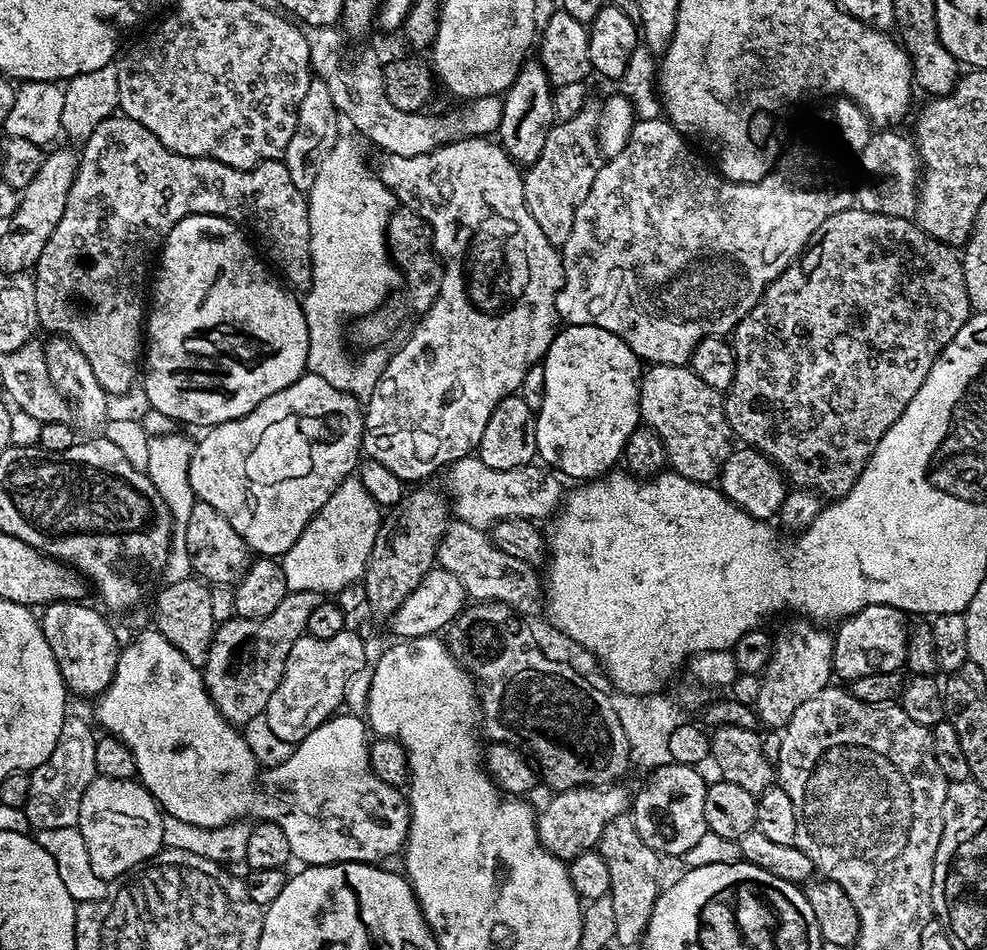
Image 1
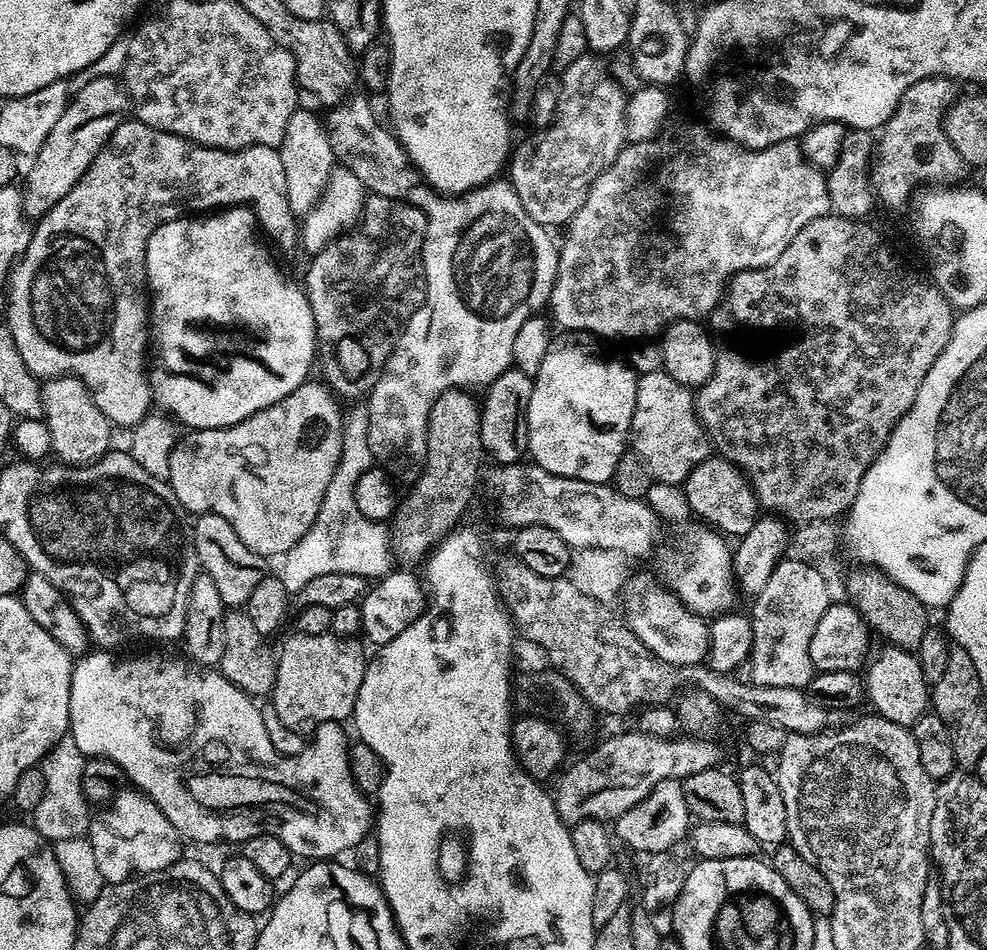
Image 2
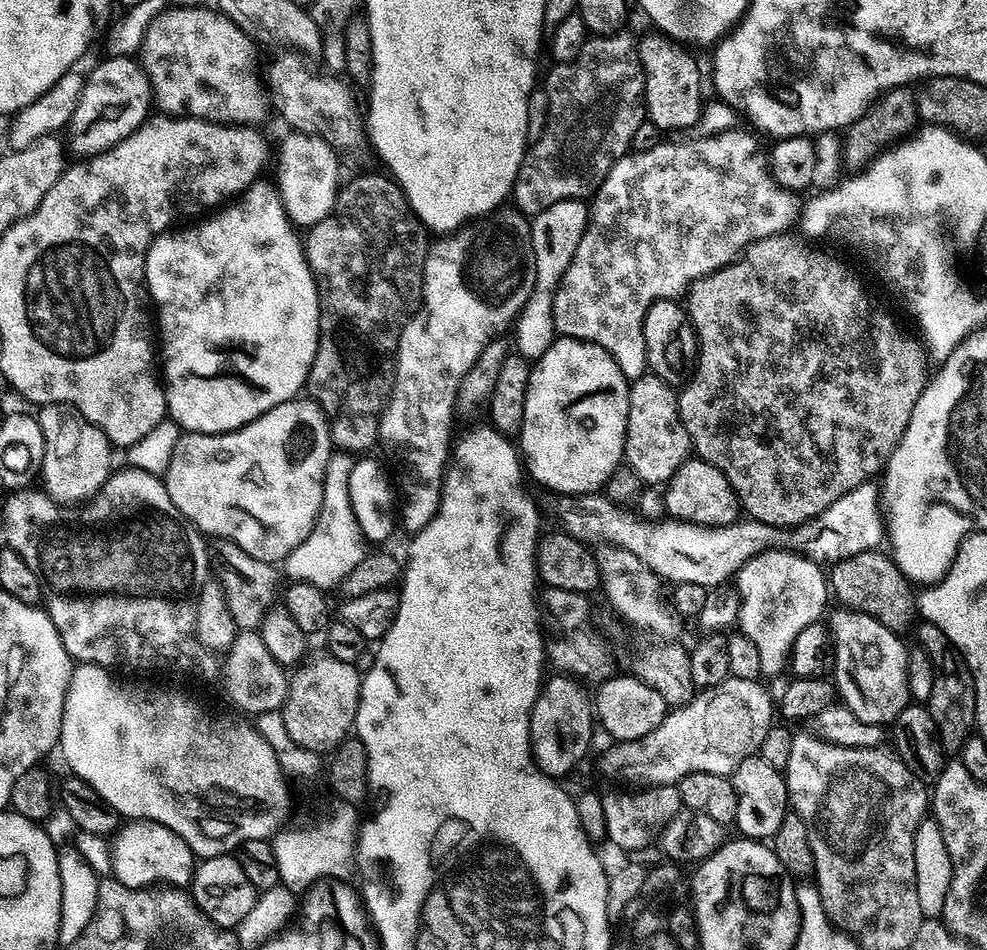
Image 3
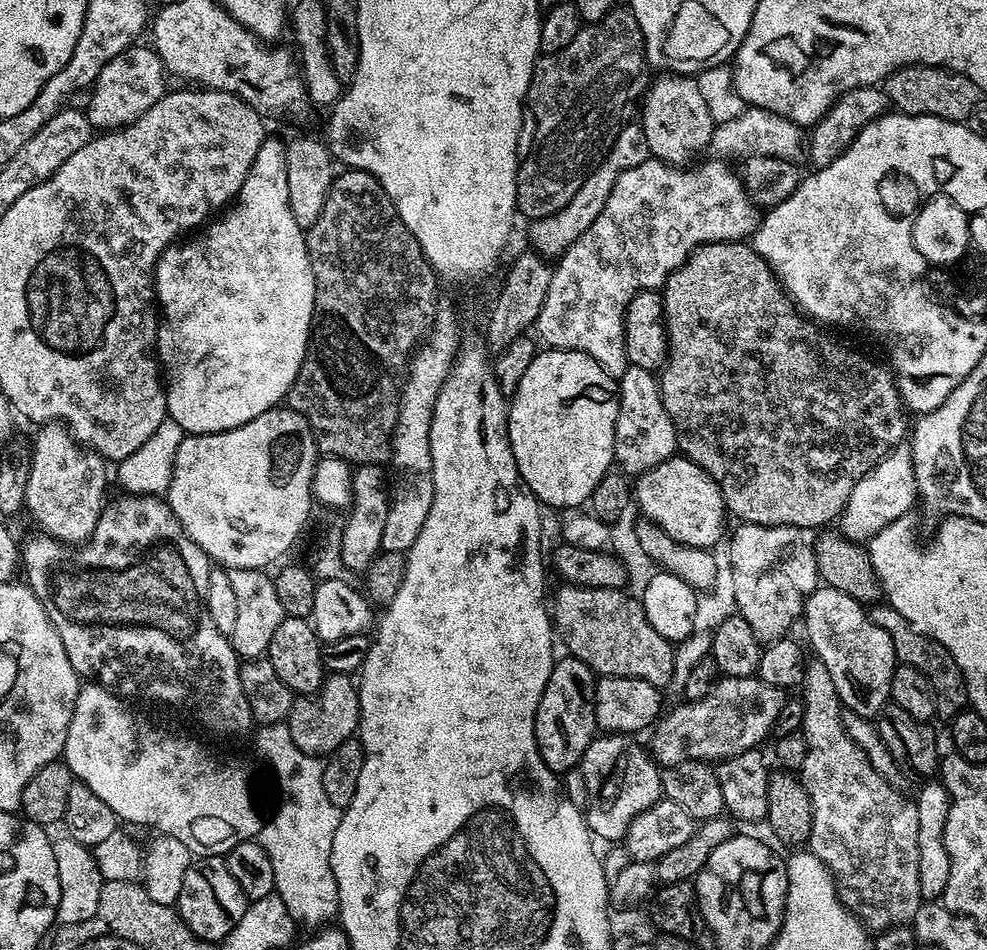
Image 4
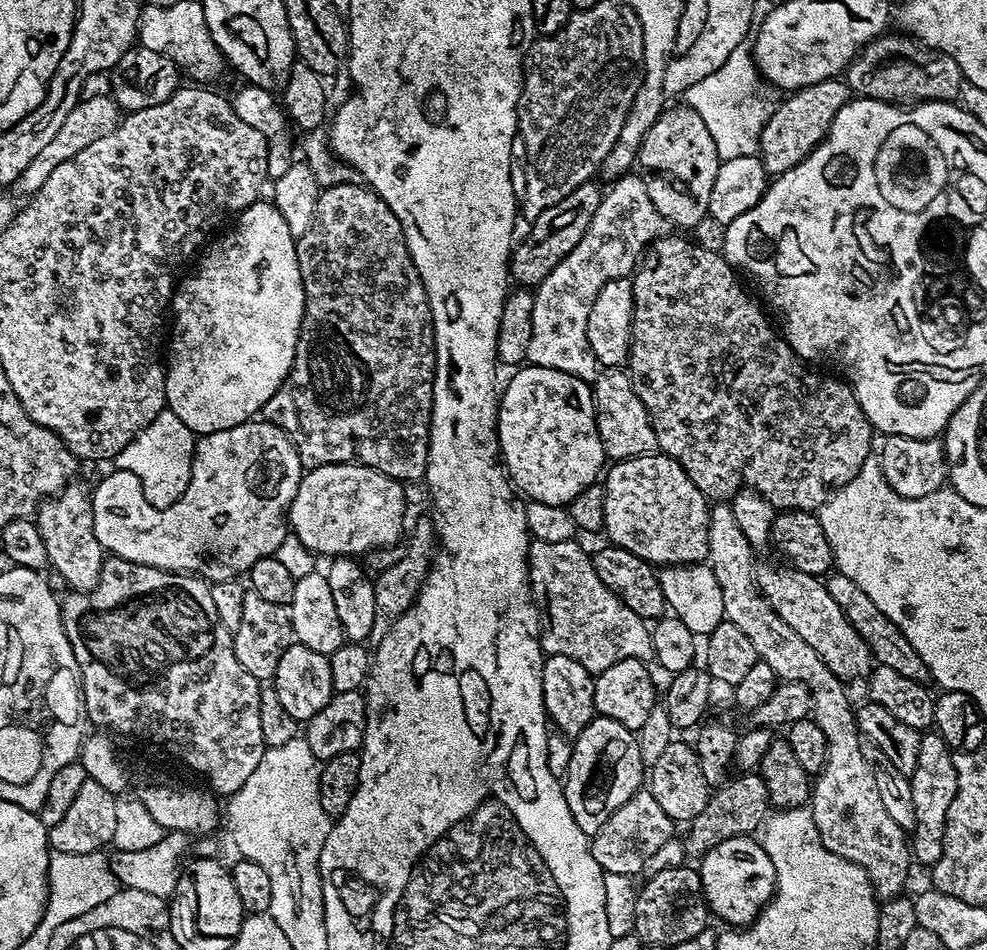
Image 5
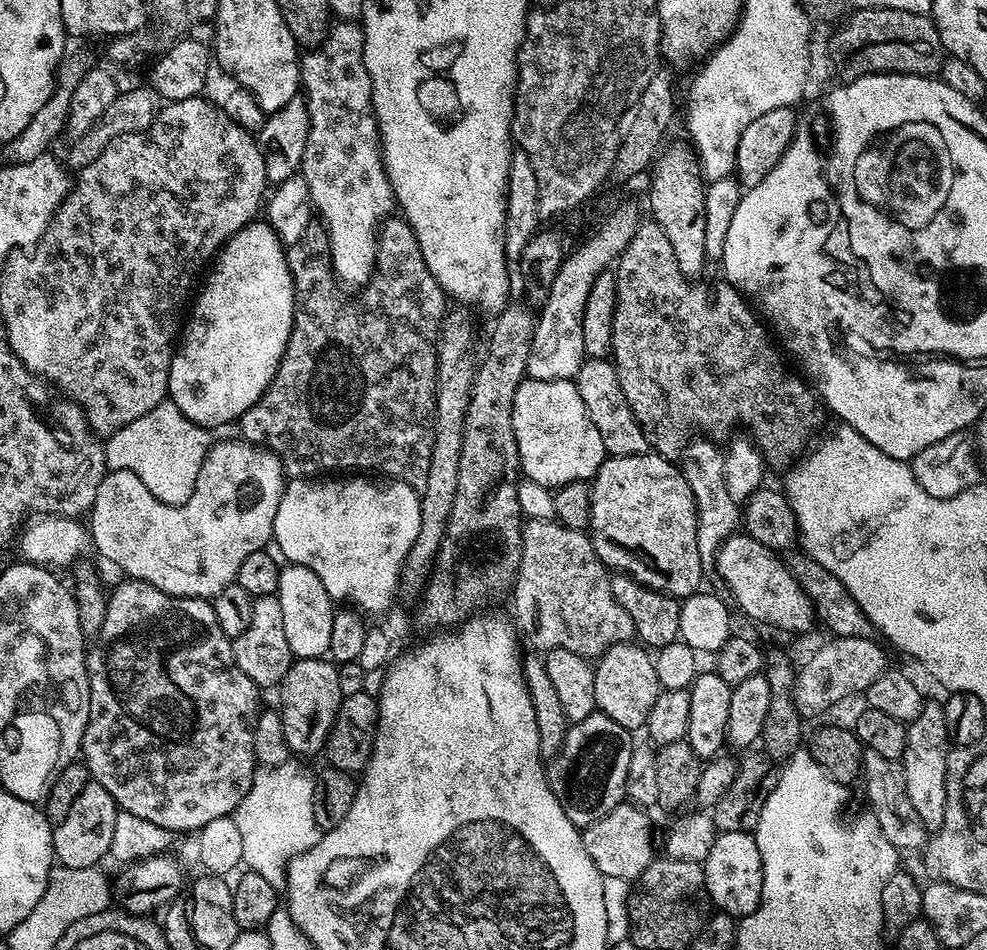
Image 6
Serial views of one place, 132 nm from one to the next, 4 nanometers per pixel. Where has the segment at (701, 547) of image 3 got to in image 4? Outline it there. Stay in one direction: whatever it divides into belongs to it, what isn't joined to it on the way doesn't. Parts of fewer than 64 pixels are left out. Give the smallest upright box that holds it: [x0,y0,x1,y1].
[838,446,917,542]

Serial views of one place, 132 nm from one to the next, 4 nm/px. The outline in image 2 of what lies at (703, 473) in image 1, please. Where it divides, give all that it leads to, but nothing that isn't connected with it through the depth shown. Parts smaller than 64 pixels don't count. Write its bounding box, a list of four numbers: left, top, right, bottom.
[630,370,710,485]

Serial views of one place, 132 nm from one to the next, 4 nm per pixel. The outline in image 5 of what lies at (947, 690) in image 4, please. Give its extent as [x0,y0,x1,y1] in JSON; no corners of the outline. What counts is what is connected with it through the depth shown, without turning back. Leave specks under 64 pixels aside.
[826,570,929,685]

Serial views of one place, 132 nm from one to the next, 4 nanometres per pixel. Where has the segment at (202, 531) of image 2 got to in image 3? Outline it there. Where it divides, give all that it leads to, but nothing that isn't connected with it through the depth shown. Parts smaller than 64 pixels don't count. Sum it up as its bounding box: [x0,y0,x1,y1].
[208,538,278,629]

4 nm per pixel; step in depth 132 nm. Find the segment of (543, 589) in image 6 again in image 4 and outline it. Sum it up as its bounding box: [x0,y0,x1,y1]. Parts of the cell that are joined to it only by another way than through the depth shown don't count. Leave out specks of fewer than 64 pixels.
[550,584,674,689]

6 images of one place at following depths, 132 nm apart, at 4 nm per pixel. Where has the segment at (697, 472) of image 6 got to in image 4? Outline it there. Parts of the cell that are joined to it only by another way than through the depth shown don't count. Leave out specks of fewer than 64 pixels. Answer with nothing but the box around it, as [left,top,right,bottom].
[798,658,922,934]

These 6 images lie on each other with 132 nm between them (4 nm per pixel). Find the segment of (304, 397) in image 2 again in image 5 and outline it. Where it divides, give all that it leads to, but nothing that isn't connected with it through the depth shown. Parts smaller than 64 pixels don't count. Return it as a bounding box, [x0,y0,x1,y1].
[114,418,301,582]

